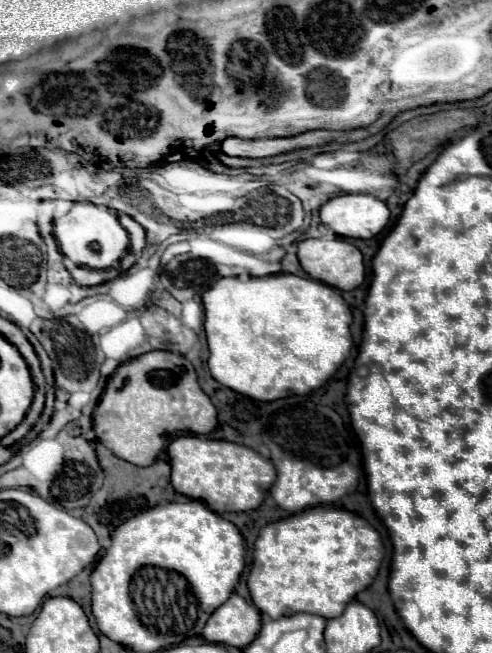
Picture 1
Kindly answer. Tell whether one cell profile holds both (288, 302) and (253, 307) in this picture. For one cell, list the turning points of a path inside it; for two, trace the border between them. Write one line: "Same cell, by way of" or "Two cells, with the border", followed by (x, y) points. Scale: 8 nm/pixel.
Same cell, by way of (271, 302)

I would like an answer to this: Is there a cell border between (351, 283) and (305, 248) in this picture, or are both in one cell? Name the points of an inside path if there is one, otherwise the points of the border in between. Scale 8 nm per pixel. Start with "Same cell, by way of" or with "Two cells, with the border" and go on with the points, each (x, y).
Same cell, by way of (325, 259)

